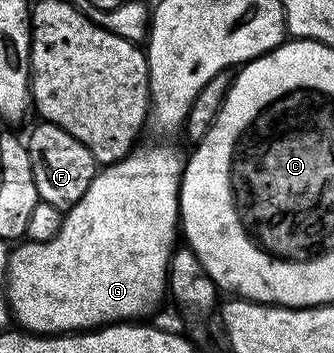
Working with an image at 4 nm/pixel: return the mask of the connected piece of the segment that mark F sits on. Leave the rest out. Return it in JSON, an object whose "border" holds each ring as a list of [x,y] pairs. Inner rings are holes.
{"border":[[[37,123],[30,138],[27,137],[28,153],[32,159],[34,170],[34,186],[38,186],[38,194],[42,204],[49,204],[61,210],[67,210],[83,198],[86,190],[97,183],[98,165],[94,154],[81,146],[76,138],[67,134],[52,123]]]}

